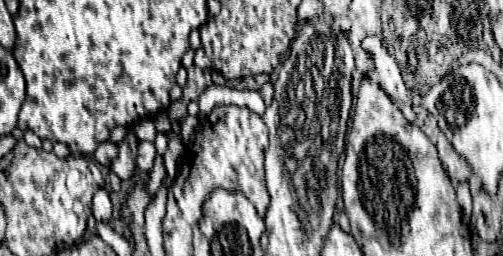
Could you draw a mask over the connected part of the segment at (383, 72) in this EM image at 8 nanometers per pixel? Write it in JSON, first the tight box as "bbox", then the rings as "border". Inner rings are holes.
{"bbox":[361,35,409,101],"border":[[[369,35],[361,41],[361,49],[367,51],[373,59],[373,75],[379,81],[379,85],[385,89],[385,93],[395,101],[409,101],[407,87],[401,77],[401,69],[395,61],[395,57],[387,51],[383,45],[381,35]]]}

